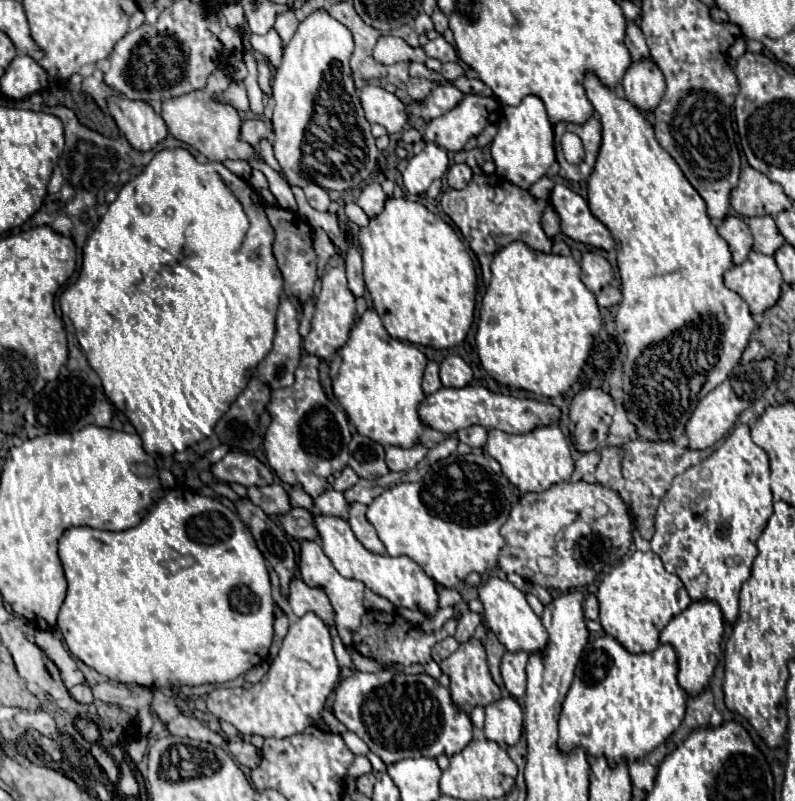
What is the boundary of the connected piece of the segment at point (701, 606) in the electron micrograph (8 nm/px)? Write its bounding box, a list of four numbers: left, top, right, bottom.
[660,602,724,696]

